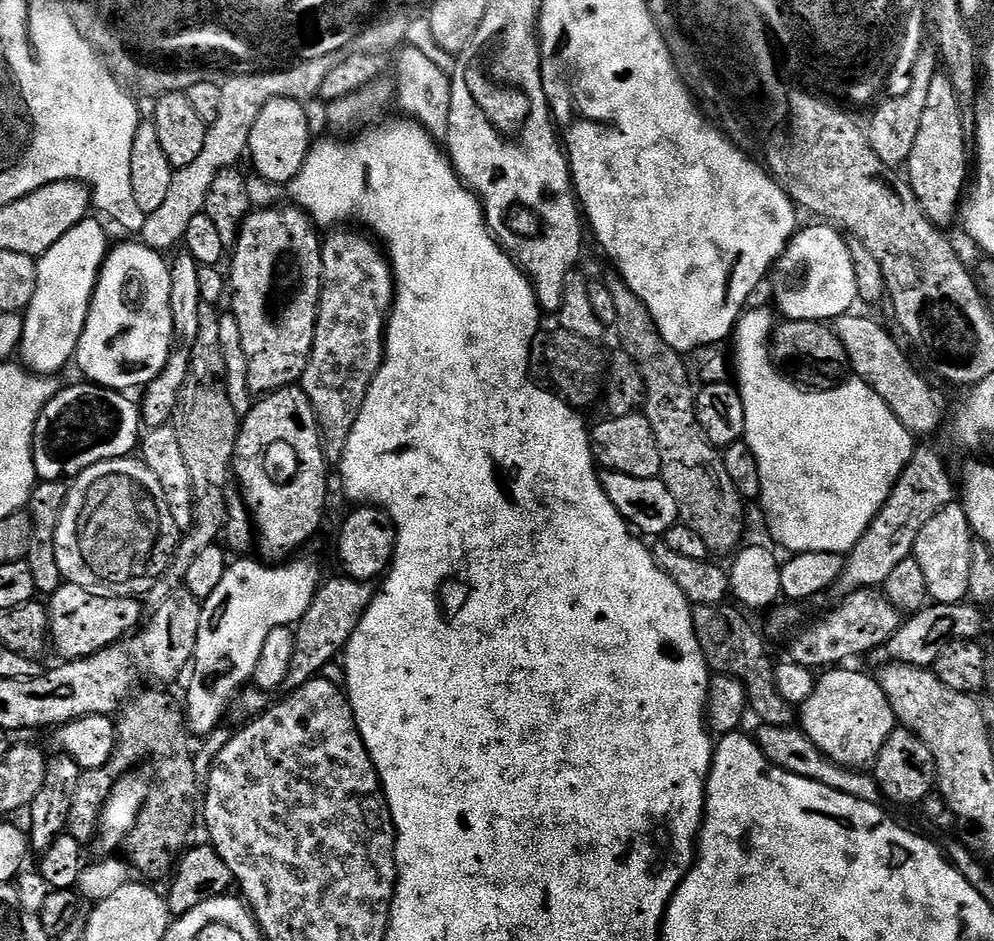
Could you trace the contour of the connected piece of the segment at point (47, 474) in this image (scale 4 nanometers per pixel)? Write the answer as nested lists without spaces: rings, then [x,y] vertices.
[[[79,382],[79,383],[80,384],[72,384],[69,386],[69,388],[61,387],[59,389],[59,391],[57,391],[56,396],[52,400],[48,401],[47,406],[45,406],[44,409],[42,409],[42,411],[40,411],[40,416],[39,416],[39,418],[36,419],[36,429],[32,432],[32,457],[34,458],[34,466],[36,467],[37,477],[39,477],[40,480],[67,481],[69,478],[75,478],[77,476],[82,475],[82,473],[84,473],[85,470],[87,470],[87,468],[89,468],[90,466],[94,466],[98,462],[106,462],[107,460],[122,460],[122,459],[131,457],[133,455],[133,453],[135,453],[137,451],[138,445],[141,443],[141,440],[142,440],[142,421],[140,418],[140,405],[139,405],[139,403],[137,403],[137,401],[135,399],[132,401],[131,398],[128,397],[131,395],[125,394],[123,391],[117,390],[115,388],[102,388],[102,387],[100,387],[99,384],[94,384],[91,382]]]

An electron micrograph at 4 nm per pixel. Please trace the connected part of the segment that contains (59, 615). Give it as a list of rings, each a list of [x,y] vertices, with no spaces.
[[[67,582],[61,583],[60,589],[47,597],[46,607],[50,644],[53,649],[56,647],[57,654],[61,656],[59,659],[64,662],[84,660],[112,644],[120,643],[133,635],[145,619],[145,605],[137,597],[90,594],[90,590],[82,590],[82,586]]]

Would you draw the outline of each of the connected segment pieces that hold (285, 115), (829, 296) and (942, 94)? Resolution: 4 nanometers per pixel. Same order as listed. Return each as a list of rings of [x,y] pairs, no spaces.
[[[291,95],[274,96],[265,104],[259,105],[255,113],[256,121],[250,130],[247,159],[252,159],[252,164],[256,167],[255,175],[269,185],[290,183],[296,175],[299,177],[305,171],[310,160],[314,143],[312,124],[308,121],[307,110],[292,99],[296,98]]]
[[[812,222],[809,228],[801,227],[796,235],[792,237],[788,243],[787,250],[782,253],[779,260],[776,262],[774,269],[774,280],[776,276],[776,304],[780,307],[780,312],[784,315],[785,321],[789,320],[819,320],[821,322],[835,322],[839,316],[847,316],[853,311],[852,307],[857,307],[860,295],[858,294],[858,286],[854,279],[854,258],[850,258],[850,250],[848,249],[848,240],[842,235],[841,229],[827,223],[827,222]]]
[[[938,74],[930,82],[930,95],[926,97],[922,126],[918,126],[918,139],[906,165],[906,176],[932,224],[944,230],[947,224],[955,220],[957,223],[970,184],[970,140],[964,130],[958,94],[947,74]]]

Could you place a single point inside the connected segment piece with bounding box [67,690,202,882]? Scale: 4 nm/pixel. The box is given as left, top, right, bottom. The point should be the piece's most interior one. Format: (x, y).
(150, 726)

